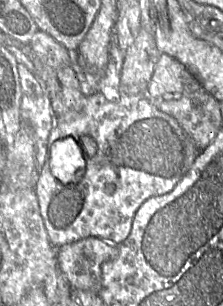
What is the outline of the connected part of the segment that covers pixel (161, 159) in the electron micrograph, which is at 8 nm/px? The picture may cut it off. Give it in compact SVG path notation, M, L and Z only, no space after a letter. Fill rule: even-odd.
M100 92L85 96L82 108L75 108L55 118L48 137L48 147L65 137L73 137L78 142L83 135L93 138L97 151L90 157L83 154L86 164L81 177L71 183L62 183L57 180L51 173L47 153L45 164L38 173L34 187L49 240L57 249L90 236L112 244L123 243L131 232L134 216L143 202L150 197L160 196L173 190L188 173L201 151L177 120L160 111L147 96L107 99ZM106 184L117 185L116 191L113 194L107 194L104 190Z

